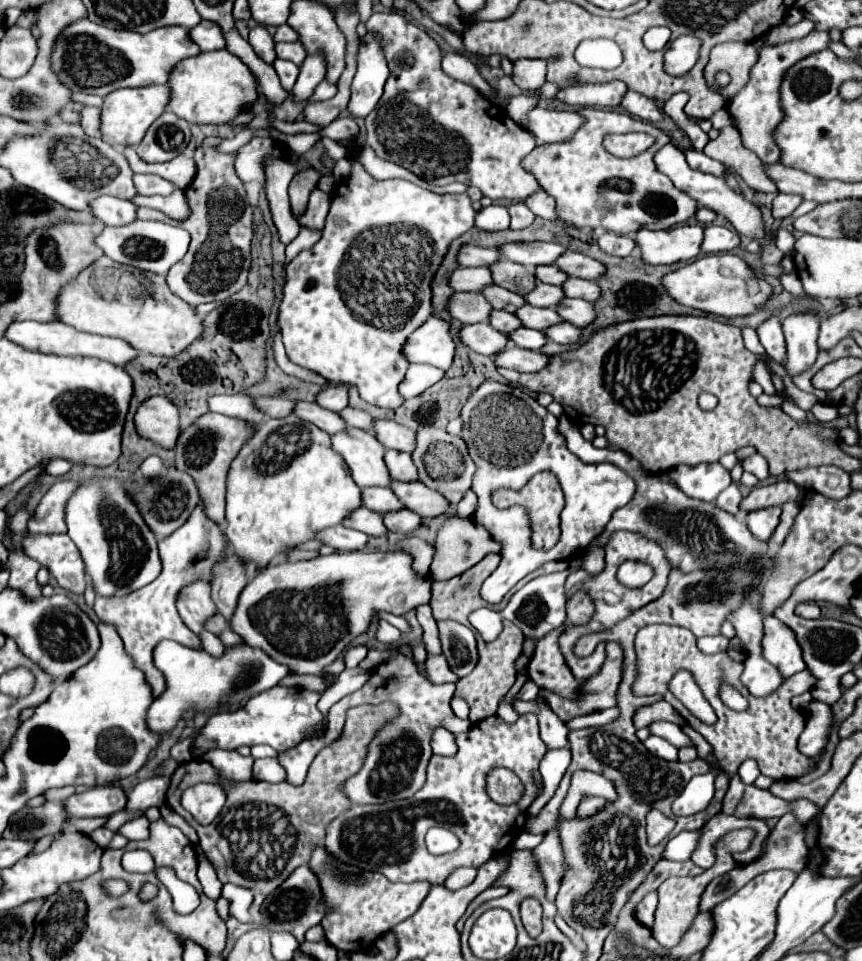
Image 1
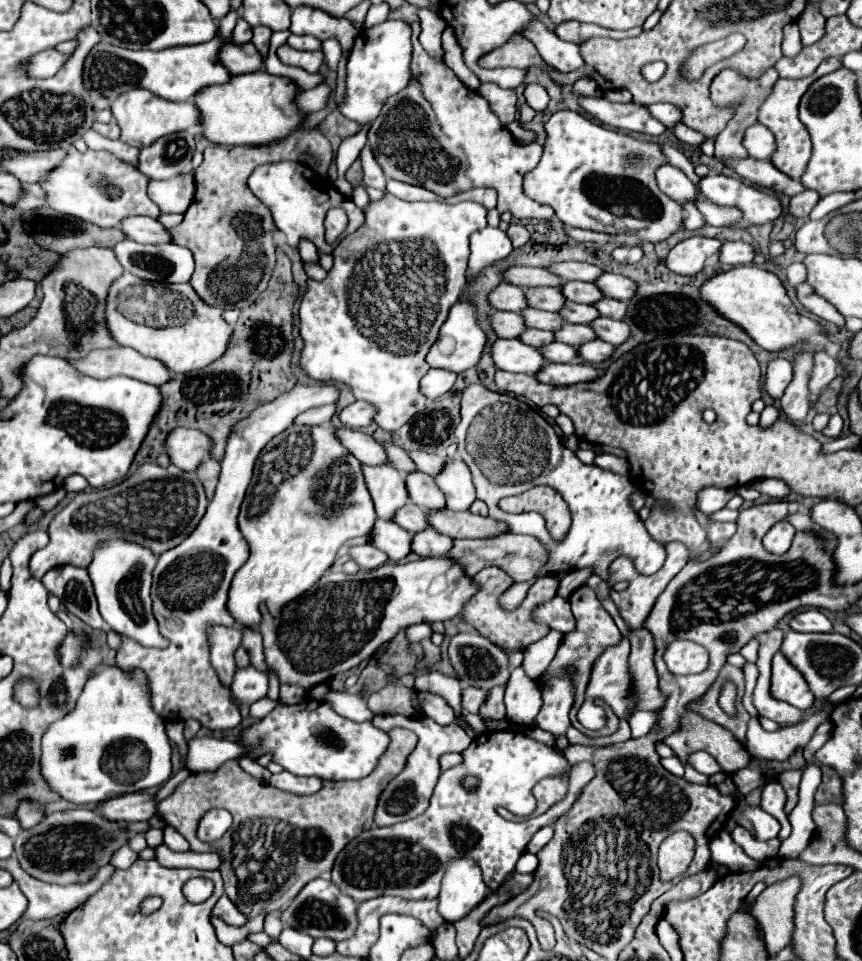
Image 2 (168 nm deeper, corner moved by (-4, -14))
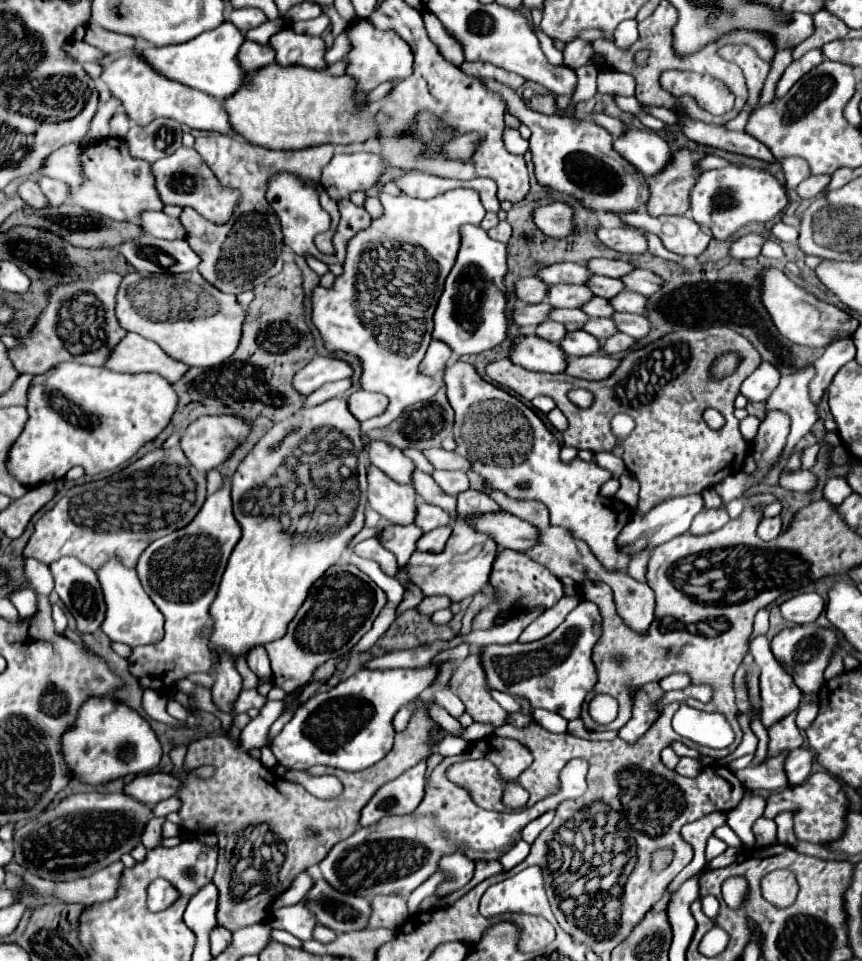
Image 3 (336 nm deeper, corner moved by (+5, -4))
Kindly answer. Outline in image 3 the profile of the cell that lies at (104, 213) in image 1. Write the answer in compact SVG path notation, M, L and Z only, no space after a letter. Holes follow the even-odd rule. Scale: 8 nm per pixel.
M164 212L142 214L142 228L144 232L156 238L164 238L164 240L184 240L186 238L186 230L180 224L180 220L166 216Z

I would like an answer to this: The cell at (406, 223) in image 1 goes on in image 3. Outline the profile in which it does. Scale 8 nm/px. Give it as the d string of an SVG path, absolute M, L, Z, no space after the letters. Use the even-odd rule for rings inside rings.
M456 188L448 190L430 200L418 200L410 196L390 196L380 194L384 206L382 218L374 220L368 230L358 232L348 242L348 256L344 262L344 274L336 278L332 290L316 288L312 296L312 322L320 330L328 350L350 352L362 360L362 388L368 392L380 392L390 398L390 406L382 416L370 418L362 424L362 436L372 428L388 426L417 403L429 402L438 392L434 378L420 374L418 364L422 362L426 348L432 340L432 314L436 310L438 298L444 290L444 280L456 262L460 250L460 226L474 224L480 226L486 210L474 190Z

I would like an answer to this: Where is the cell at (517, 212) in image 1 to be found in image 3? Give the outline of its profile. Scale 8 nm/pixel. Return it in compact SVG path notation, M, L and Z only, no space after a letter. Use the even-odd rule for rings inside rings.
M500 222L496 228L488 230L488 236L490 236L490 238L496 238L496 240L500 240L500 242L504 242L504 244L510 240L510 234L512 234L512 228L510 228L508 222Z

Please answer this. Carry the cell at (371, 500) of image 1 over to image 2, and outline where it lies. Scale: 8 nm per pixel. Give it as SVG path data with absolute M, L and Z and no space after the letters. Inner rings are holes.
M407 502L403 508L399 508L393 516L393 522L399 524L403 530L407 530L409 534L413 532L421 532L421 528L427 528L427 520L425 520L427 512L421 506L415 506L413 502Z

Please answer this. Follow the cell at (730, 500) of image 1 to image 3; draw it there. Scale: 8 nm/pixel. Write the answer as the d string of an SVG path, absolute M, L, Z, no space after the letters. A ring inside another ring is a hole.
M722 508L702 510L702 512L694 518L692 528L690 528L690 534L702 536L702 534L708 534L708 532L716 532L716 530L722 528L728 520L730 520L730 518L728 518L728 512L722 510Z

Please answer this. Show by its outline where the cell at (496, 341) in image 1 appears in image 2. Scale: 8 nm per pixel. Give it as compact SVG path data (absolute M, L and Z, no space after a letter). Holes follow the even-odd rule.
M495 340L491 344L491 358L497 370L535 374L547 360L537 348L525 346L519 340Z

